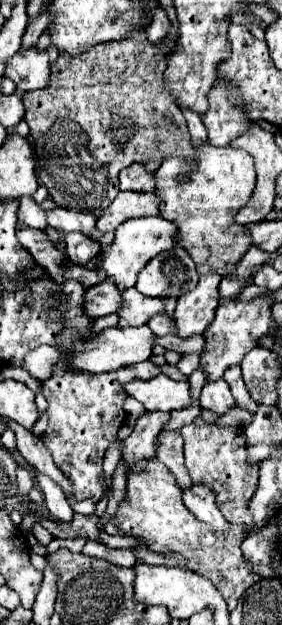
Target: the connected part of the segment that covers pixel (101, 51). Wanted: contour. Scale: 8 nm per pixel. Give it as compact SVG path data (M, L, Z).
M172 25L168 39L166 39L160 47L152 47L152 45L148 43L148 39L146 39L146 29L138 29L138 31L134 31L132 37L126 37L126 39L120 39L120 41L100 43L100 45L92 47L90 51L86 51L84 55L72 57L72 55L60 53L58 59L50 65L52 75L50 75L48 85L46 85L44 89L24 93L24 99L22 99L22 101L24 101L24 107L26 107L26 117L24 117L24 121L28 123L30 133L32 133L32 137L34 137L34 151L36 151L36 163L38 163L38 179L40 179L40 183L50 191L50 195L52 195L52 199L54 199L54 203L56 203L58 207L66 207L66 209L72 209L72 211L88 211L88 213L94 215L94 217L102 217L104 211L106 211L106 207L112 203L112 199L114 199L116 193L118 193L118 173L120 173L124 167L128 167L128 165L132 165L132 163L140 163L140 165L144 165L146 169L156 171L156 169L162 165L164 157L182 157L182 159L186 159L188 165L196 167L198 161L196 161L194 147L190 145L190 133L188 133L188 127L186 127L186 119L184 119L182 111L176 109L174 99L168 97L166 91L164 91L164 79L162 79L162 75L164 75L166 63L168 63L168 59L166 59L164 55L166 55L166 51L172 47L174 37L176 37L176 27Z

